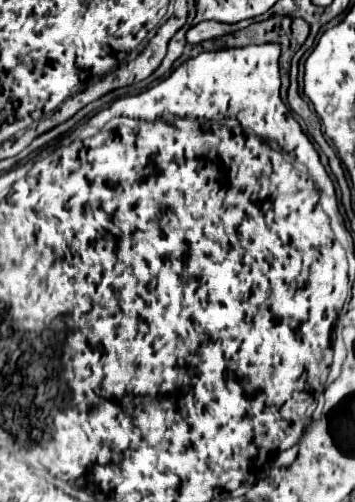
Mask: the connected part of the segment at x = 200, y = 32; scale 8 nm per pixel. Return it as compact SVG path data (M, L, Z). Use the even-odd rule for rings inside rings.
M203 21L203 23L199 23L199 25L195 25L187 31L187 43L201 43L201 41L207 41L207 39L213 39L213 37L219 37L219 35L227 35L231 31L247 27L249 23L251 21L227 25L227 23L217 23L217 21Z

